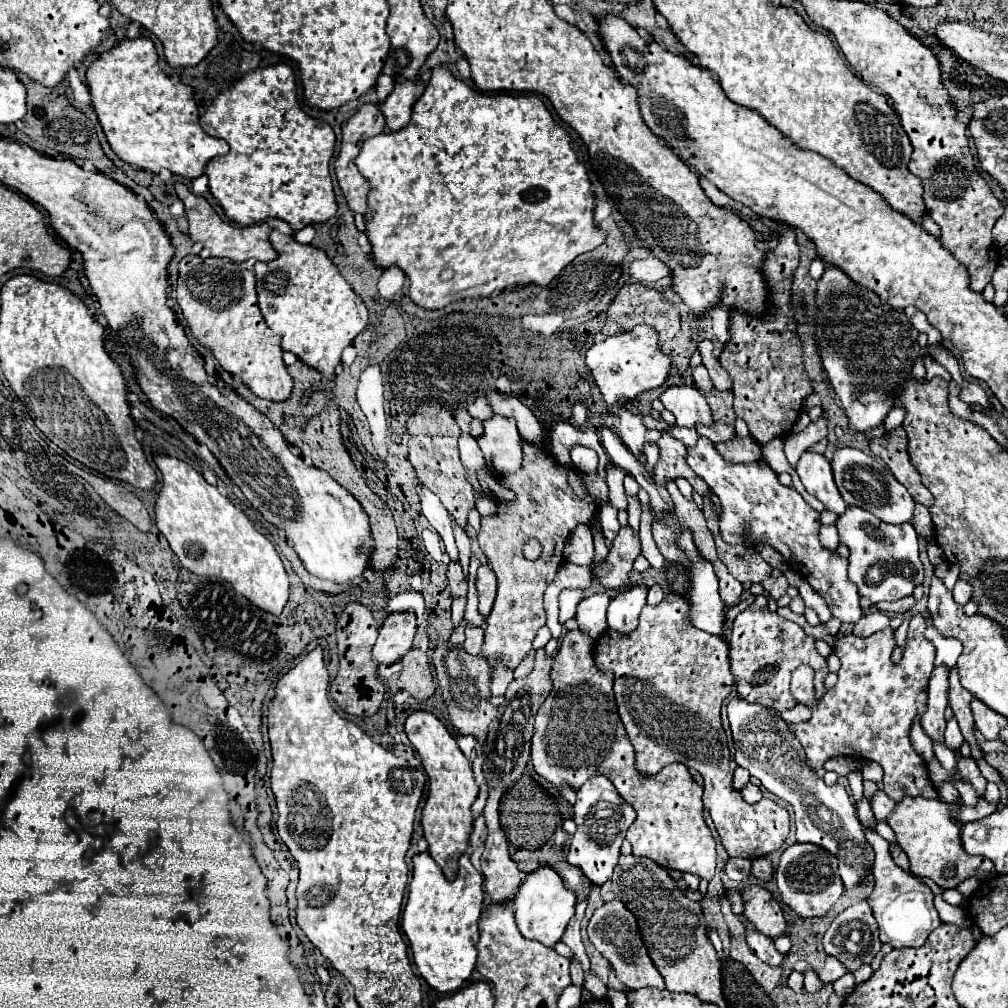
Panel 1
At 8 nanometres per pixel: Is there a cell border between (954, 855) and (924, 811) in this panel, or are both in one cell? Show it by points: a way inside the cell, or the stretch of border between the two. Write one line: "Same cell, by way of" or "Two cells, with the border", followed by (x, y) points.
Same cell, by way of (948, 857), (930, 831)

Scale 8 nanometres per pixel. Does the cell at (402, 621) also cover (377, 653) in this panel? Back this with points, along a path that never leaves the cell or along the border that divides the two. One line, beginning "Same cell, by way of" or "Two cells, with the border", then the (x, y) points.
Same cell, by way of (393, 637)

